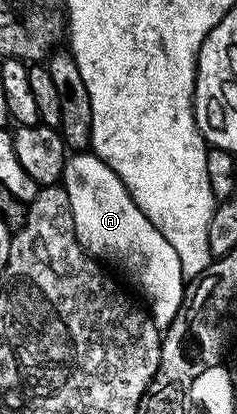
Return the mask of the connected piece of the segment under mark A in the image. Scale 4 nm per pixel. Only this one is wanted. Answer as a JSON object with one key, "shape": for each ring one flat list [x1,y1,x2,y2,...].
{"shape":[[74,152,67,157,61,185,68,192,78,243,99,262,111,267,114,265,115,271,123,270,138,285,139,292,150,301,150,317,159,331,166,331,178,314,184,297,184,279,176,248,172,248,156,224,152,224,152,220,140,212,124,180,120,180,120,176,116,176,116,172,112,172,112,168,108,168,108,164,93,152]]}

